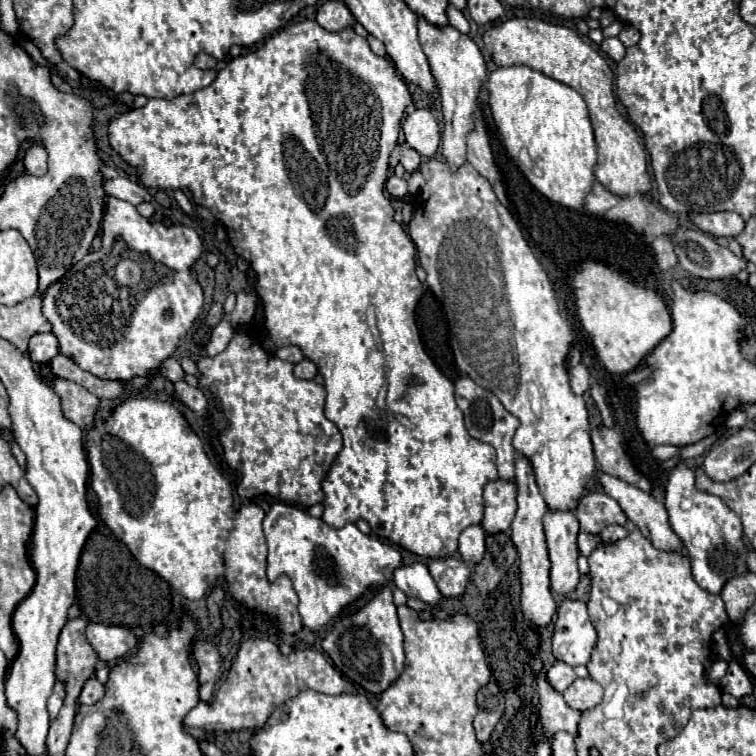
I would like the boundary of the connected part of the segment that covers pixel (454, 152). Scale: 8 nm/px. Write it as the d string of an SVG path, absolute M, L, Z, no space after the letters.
M419 18L417 26L419 26L421 48L427 54L431 72L441 92L441 110L445 116L445 128L441 134L443 156L451 164L451 168L457 168L459 164L465 162L465 136L473 128L475 94L481 88L481 82L487 78L487 66L485 66L483 54L477 48L477 44L469 36L461 34L459 30L435 28L427 24L423 18Z

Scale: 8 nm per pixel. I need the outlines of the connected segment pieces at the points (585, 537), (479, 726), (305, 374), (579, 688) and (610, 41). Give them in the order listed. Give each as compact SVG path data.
M579 532L579 550L581 550L581 554L585 554L585 556L591 554L599 544L601 544L601 538L599 536Z
M491 680L487 686L483 686L477 692L477 706L479 706L479 714L475 716L473 726L477 732L477 740L487 742L495 724L499 722L499 718L505 710L503 690L497 686L495 680Z
M303 358L299 364L295 364L293 372L295 372L297 378L309 378L309 380L311 380L311 378L317 376L317 366L315 366L315 362L311 362L309 358Z
M583 678L583 680L575 680L563 692L563 698L569 708L579 710L579 712L587 712L587 710L593 710L601 702L603 688L599 684L595 684L591 678Z
M605 38L601 42L601 50L615 62L619 62L625 56L625 46L619 42L619 38Z

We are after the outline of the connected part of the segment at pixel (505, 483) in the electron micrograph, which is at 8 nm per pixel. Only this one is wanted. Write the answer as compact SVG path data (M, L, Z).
M491 480L485 484L485 518L481 522L483 530L489 534L507 530L515 518L517 486L513 480Z

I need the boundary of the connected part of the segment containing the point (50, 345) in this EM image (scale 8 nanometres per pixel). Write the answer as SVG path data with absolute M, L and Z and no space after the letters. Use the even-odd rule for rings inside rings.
M35 334L29 340L29 356L35 364L47 364L53 356L59 354L59 342L55 334Z

